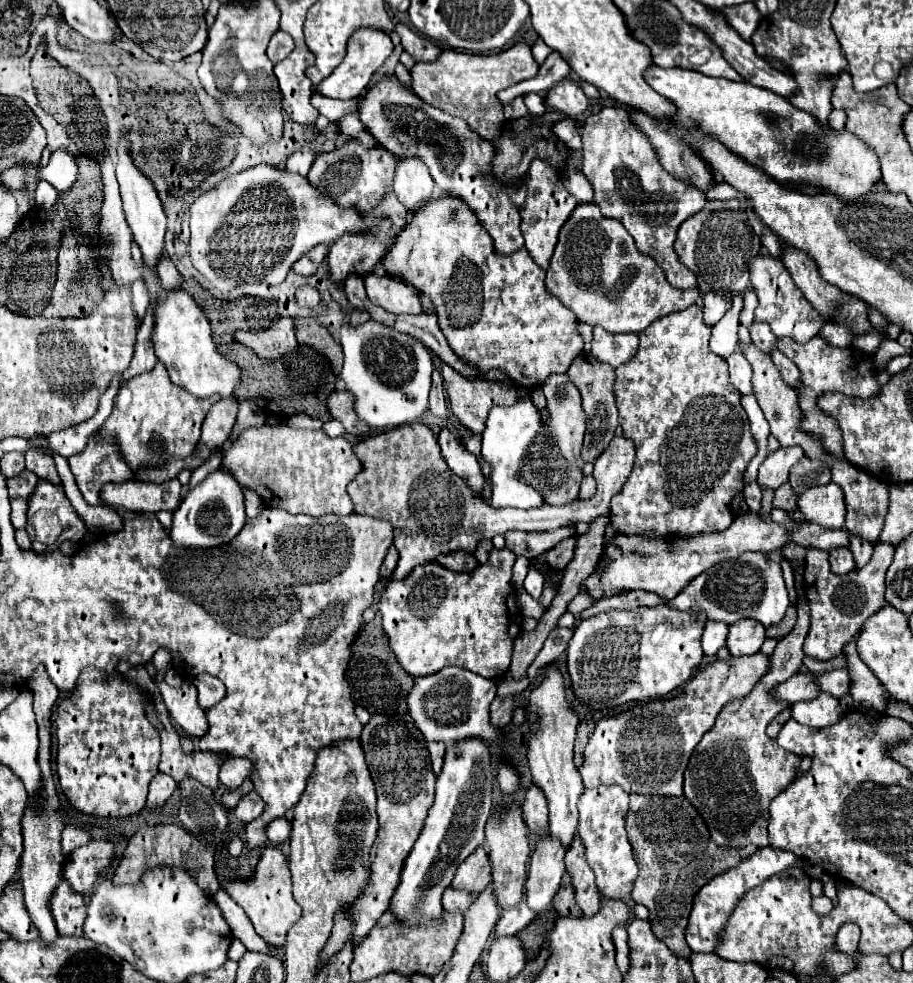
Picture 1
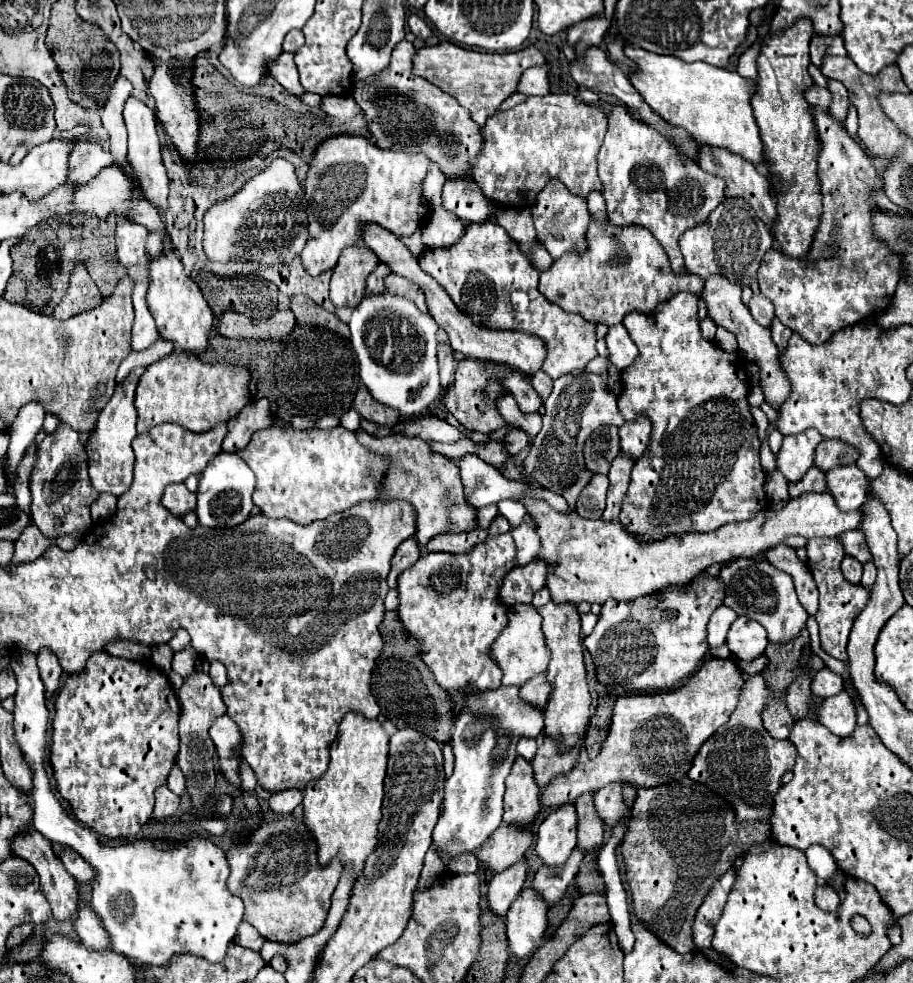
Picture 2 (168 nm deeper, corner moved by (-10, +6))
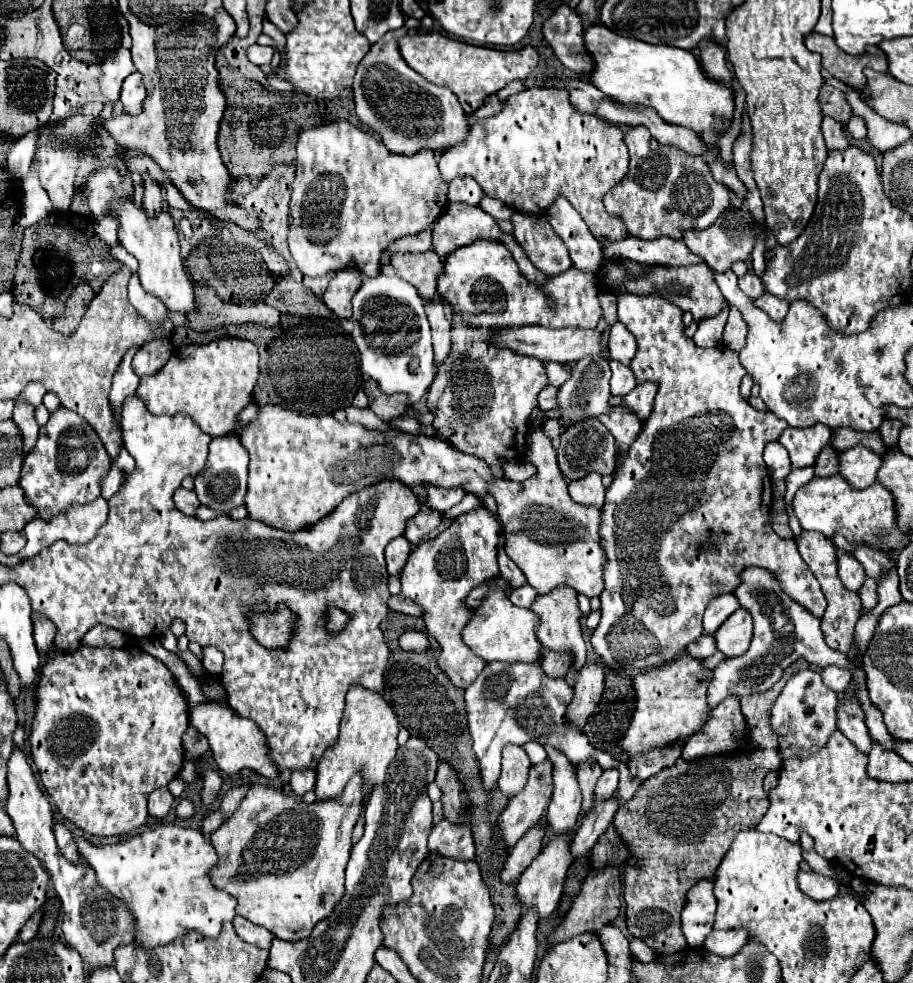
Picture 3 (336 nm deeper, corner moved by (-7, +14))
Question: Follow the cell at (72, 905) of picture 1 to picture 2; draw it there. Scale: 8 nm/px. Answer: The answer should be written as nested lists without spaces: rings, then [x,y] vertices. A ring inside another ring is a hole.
[[[30,827],[30,833],[26,837],[18,837],[18,841],[14,841],[16,847],[16,855],[26,859],[28,863],[34,865],[34,869],[40,875],[40,889],[46,895],[52,915],[58,921],[68,921],[76,915],[78,911],[78,881],[64,869],[60,857],[56,857],[56,853],[52,851],[50,841],[46,841],[46,837],[42,837],[42,833],[38,833],[34,827]]]

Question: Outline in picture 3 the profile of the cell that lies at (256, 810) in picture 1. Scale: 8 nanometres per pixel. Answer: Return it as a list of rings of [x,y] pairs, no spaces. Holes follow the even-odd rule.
[[[297,769],[293,775],[291,775],[291,791],[299,797],[303,797],[307,791],[313,791],[315,787],[315,769]]]

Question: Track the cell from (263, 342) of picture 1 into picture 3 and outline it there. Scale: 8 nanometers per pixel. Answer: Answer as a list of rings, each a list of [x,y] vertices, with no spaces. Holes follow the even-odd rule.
[[[195,285],[195,313],[187,315],[189,327],[193,331],[209,331],[219,325],[241,325],[241,323],[263,323],[275,327],[279,323],[279,311],[267,303],[257,305],[237,305],[225,303],[217,297],[211,287]]]

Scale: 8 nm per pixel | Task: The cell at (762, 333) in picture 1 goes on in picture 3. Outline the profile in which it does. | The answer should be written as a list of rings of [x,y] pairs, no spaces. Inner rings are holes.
[[[745,273],[743,277],[739,277],[739,289],[741,289],[747,297],[751,297],[751,299],[761,297],[763,291],[765,291],[761,279],[759,279],[757,275],[753,275],[753,273]]]

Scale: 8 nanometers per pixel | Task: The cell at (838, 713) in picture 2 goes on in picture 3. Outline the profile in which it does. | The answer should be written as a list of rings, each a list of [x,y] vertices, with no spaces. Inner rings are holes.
[[[841,705],[839,707],[839,729],[843,735],[849,737],[849,741],[865,755],[871,751],[871,737],[869,729],[865,725],[865,713],[861,705]]]

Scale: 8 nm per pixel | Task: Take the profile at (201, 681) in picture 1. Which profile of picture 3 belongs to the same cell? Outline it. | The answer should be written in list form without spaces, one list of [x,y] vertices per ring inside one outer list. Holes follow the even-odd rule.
[[[203,647],[203,659],[201,659],[203,667],[213,673],[219,675],[221,667],[223,667],[223,653],[217,647]]]

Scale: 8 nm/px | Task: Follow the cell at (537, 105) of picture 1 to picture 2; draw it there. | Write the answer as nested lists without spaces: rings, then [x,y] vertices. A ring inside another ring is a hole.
[[[547,61],[540,67],[528,69],[518,83],[518,91],[524,95],[548,95],[551,93],[551,83],[548,79],[550,70],[551,65]]]

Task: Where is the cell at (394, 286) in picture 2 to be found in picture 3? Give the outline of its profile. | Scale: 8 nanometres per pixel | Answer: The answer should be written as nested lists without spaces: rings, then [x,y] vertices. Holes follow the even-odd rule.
[[[397,253],[391,257],[391,267],[399,277],[415,285],[425,301],[437,293],[437,277],[443,273],[443,261],[437,253]]]

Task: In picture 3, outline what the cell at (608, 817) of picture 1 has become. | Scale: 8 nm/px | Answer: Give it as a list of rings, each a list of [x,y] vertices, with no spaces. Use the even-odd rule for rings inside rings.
[[[607,769],[603,771],[603,775],[599,777],[597,785],[595,785],[595,797],[597,799],[607,799],[615,793],[617,789],[617,783],[619,783],[619,771],[617,769]]]

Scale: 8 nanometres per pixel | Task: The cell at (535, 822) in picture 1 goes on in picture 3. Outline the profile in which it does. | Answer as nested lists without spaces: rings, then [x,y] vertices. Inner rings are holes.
[[[585,663],[575,675],[575,699],[567,707],[567,721],[577,729],[583,729],[587,717],[597,707],[601,693],[605,689],[603,665]]]

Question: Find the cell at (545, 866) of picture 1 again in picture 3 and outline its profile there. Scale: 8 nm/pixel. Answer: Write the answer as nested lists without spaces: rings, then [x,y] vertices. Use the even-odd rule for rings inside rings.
[[[547,749],[553,763],[553,795],[547,809],[547,823],[555,833],[565,833],[577,825],[581,813],[581,789],[575,765],[557,749]]]

